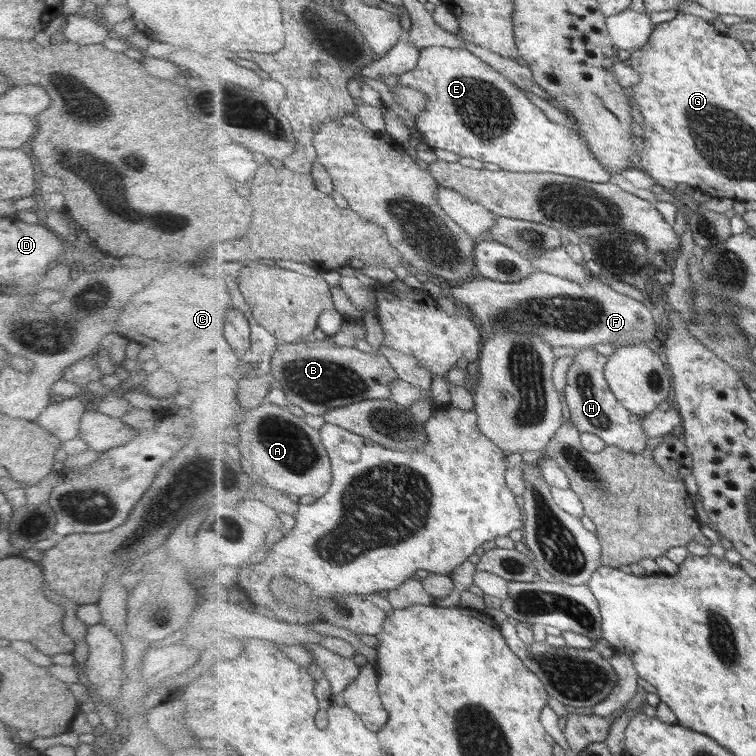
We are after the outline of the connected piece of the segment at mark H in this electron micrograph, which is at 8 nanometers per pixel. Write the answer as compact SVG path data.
M597 348L578 352L568 367L564 398L570 412L570 419L582 433L599 435L608 447L619 447L631 453L641 453L649 444L649 436L643 430L642 416L633 414L615 396L609 387L605 369L609 357L599 353Z

